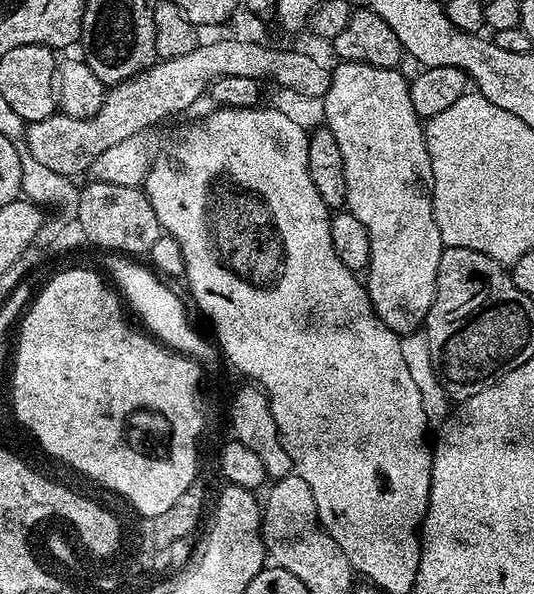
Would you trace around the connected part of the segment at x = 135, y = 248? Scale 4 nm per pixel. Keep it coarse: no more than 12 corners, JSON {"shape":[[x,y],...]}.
{"shape":[[89,181],[75,220],[95,246],[148,256],[163,234],[141,187]]}

